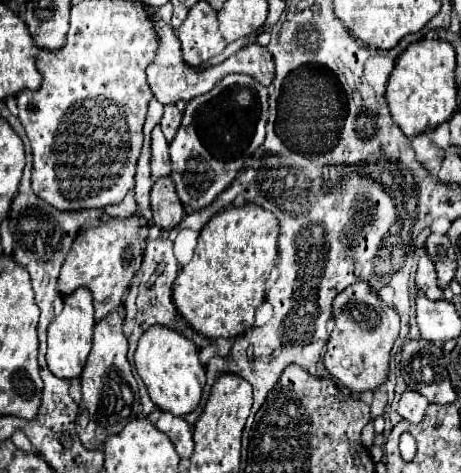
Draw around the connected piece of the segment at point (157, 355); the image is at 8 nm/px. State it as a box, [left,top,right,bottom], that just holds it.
[134,326,206,416]

